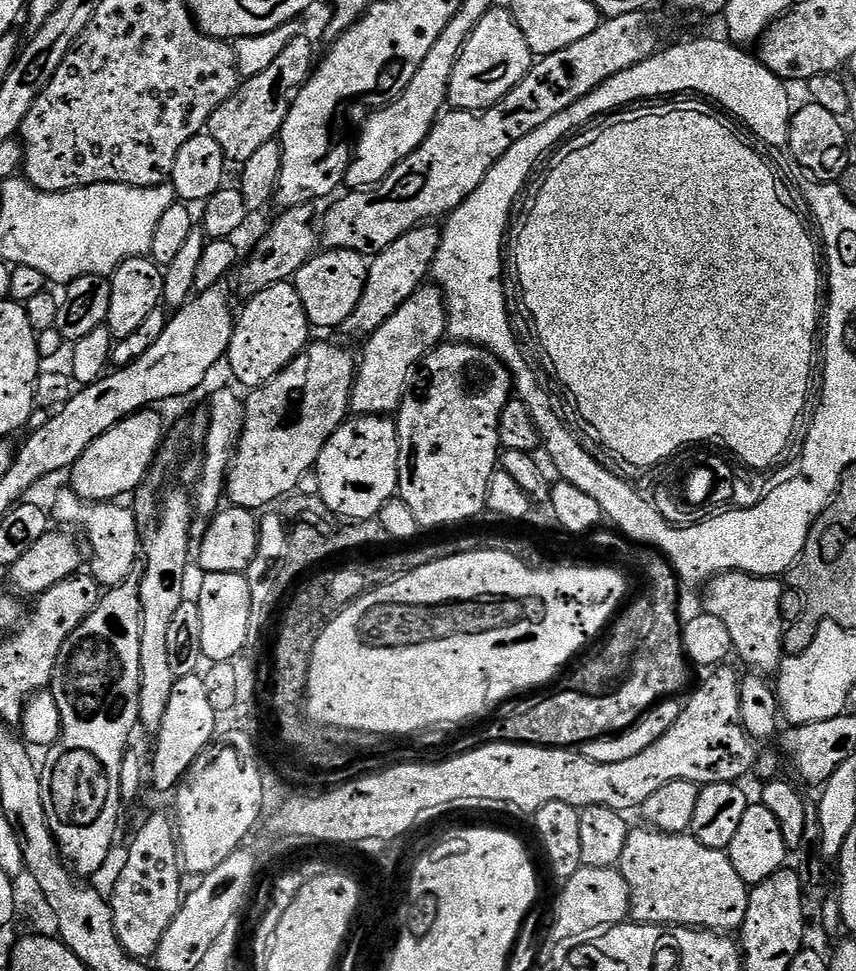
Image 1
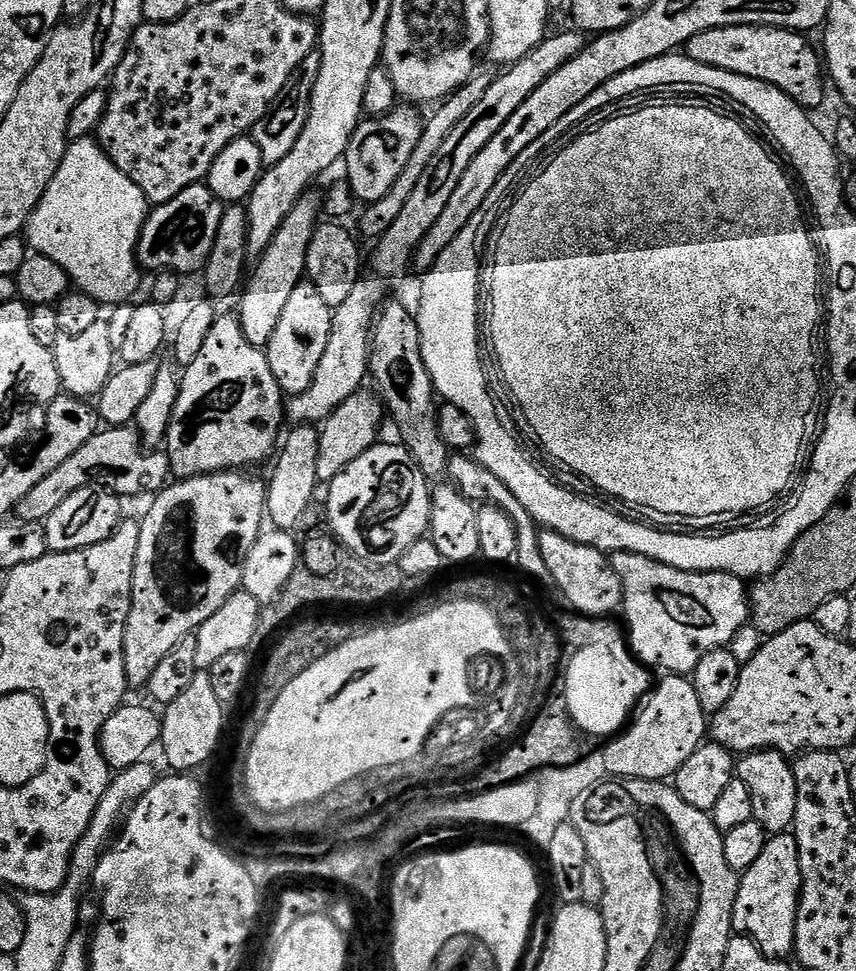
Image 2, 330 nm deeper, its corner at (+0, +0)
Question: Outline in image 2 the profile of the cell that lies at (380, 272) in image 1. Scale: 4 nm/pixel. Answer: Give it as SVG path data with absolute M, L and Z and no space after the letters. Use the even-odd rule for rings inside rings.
M302 424L291 429L293 432L283 437L275 457L276 465L272 468L272 477L267 477L266 487L268 499L266 501L266 516L272 520L277 529L292 530L295 524L307 514L308 508L313 507L313 491L318 478L318 442L320 428L311 424Z

